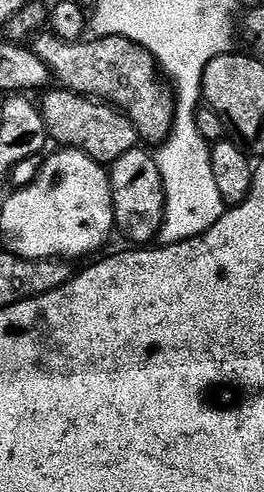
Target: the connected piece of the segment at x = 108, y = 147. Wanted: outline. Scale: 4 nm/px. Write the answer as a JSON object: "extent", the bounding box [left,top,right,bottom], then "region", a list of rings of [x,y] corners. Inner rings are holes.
{"extent":[39,91,141,166],"region":[[[52,91],[43,93],[44,100],[39,101],[39,106],[48,127],[49,137],[55,143],[56,140],[60,143],[57,145],[78,148],[82,152],[87,152],[88,156],[98,163],[111,166],[118,158],[122,158],[122,154],[134,150],[141,143],[134,122],[130,122],[127,114],[121,112],[115,104],[83,96],[78,92]]]}

